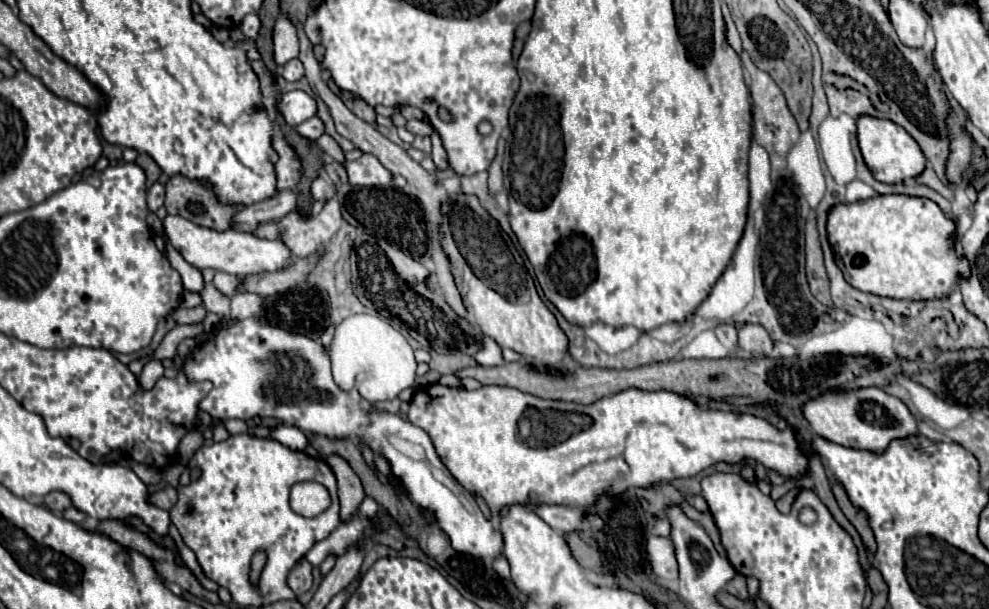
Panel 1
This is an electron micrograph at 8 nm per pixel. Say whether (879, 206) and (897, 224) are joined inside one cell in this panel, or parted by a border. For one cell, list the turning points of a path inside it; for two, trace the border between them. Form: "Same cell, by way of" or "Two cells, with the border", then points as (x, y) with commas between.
Same cell, by way of (889, 214)

